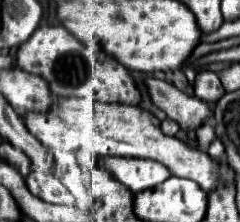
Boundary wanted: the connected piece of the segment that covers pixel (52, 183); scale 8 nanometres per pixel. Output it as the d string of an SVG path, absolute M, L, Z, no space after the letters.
M30 172L30 176L26 178L26 184L28 184L30 192L44 202L52 202L52 204L70 202L70 192L62 186L62 182L54 174Z

